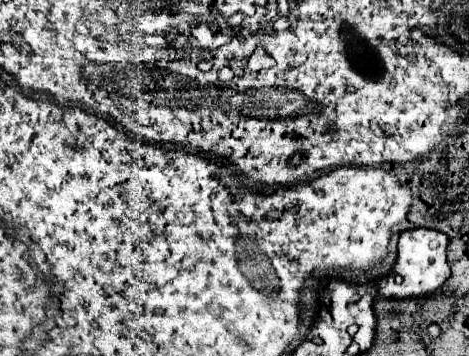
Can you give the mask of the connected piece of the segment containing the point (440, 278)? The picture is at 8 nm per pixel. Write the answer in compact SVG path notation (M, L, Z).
M410 229L400 235L398 243L398 261L394 265L394 273L402 277L402 297L416 299L422 295L430 295L450 279L450 265L446 259L450 239L444 233L434 229Z

